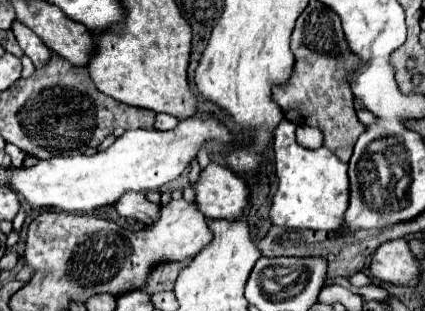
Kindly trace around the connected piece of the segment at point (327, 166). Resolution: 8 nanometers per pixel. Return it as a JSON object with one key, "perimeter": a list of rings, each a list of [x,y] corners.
{"perimeter":[[[288,119],[274,131],[274,155],[276,155],[276,175],[278,193],[270,207],[270,219],[274,225],[294,227],[294,229],[314,229],[314,231],[338,231],[344,221],[350,199],[348,163],[342,163],[330,149],[320,147],[318,151],[304,149],[294,139],[296,125]]]}

